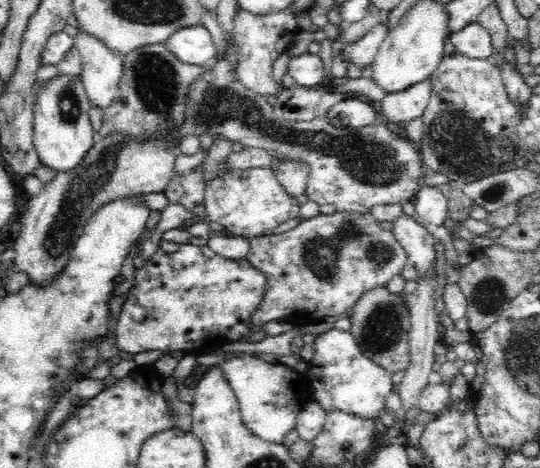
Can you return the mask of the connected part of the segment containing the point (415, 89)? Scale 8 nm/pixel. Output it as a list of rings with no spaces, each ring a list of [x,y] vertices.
[[[430,79],[406,88],[402,92],[386,93],[381,100],[385,122],[405,122],[422,117],[430,98]]]

